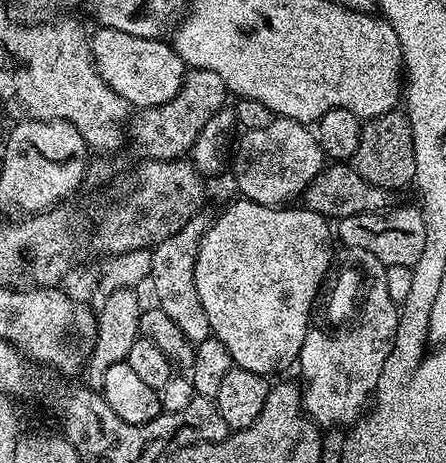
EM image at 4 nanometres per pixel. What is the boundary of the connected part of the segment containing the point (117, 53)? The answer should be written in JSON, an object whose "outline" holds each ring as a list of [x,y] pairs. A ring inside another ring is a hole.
{"outline":[[[100,27],[90,35],[92,60],[97,73],[122,97],[132,109],[166,105],[179,93],[184,84],[186,65],[178,57],[176,48],[164,39],[133,37],[131,33],[122,33],[122,29]]]}

